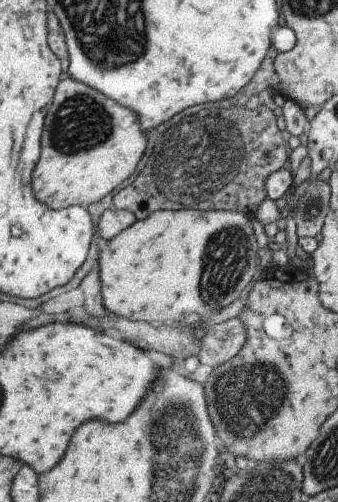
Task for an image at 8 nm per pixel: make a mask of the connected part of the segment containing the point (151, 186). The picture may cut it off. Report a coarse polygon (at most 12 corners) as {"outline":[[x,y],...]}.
{"outline":[[203,105],[155,133],[112,207],[258,217],[287,163],[273,109]]}

